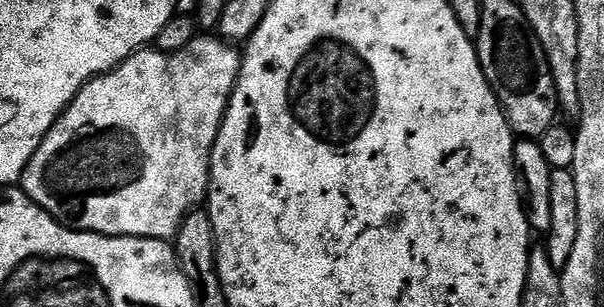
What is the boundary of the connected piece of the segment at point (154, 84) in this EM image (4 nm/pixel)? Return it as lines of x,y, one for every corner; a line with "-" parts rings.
198,37
191,41
191,45
187,45
187,49
179,49
175,53
156,49
134,51
133,55
123,60
118,67
111,69
106,75
95,76
92,81
83,85
83,89
79,89
79,93
69,102
64,113
55,121
55,125
51,125
39,149
35,149
35,157
31,157
23,176
23,190
66,227
93,231
97,235
130,235
136,239
172,240
186,215
200,204
197,203
200,199
202,202
206,198
209,190
211,153
225,110
229,108
229,98
233,96
241,72
242,58
242,52
234,44
227,43
220,37

